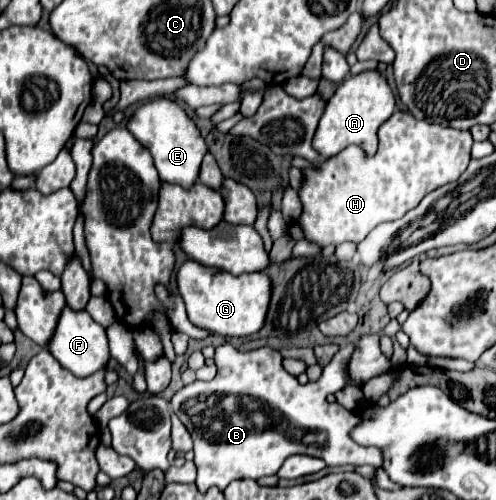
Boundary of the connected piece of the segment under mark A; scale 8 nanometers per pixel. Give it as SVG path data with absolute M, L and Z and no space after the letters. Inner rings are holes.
M379 70L349 76L327 102L325 112L319 120L319 128L313 136L313 148L319 152L323 160L337 156L351 144L361 146L363 152L371 156L377 152L377 130L393 112L395 112L395 98L385 76Z

